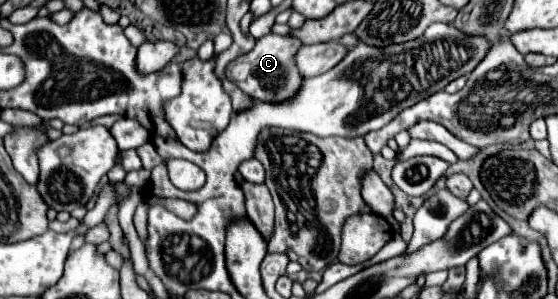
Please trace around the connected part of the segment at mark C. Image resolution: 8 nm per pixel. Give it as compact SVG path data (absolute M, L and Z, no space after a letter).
M266 34L256 42L256 46L250 52L238 56L226 66L226 78L230 78L244 94L252 96L254 100L262 100L262 102L286 100L296 94L302 82L302 76L298 74L292 60L300 46L302 44L298 44L298 40L294 40L292 36Z

